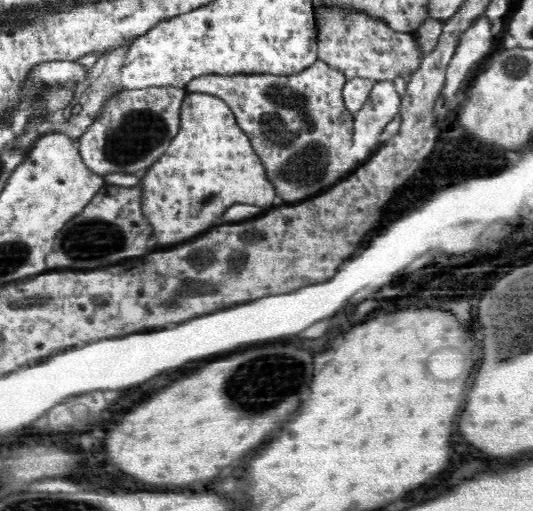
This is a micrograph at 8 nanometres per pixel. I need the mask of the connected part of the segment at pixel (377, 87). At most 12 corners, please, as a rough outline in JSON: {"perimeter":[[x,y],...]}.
{"perimeter":[[393,82],[375,83],[353,114],[356,160],[376,152],[399,114]]}

